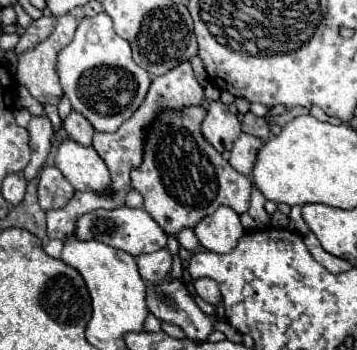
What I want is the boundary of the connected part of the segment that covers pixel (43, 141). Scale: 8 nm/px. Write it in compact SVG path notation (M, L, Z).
M33 116L29 126L29 148L31 148L31 160L27 168L23 170L27 180L33 180L39 170L43 168L43 162L47 160L47 154L51 150L51 140L53 140L53 126L47 116Z

